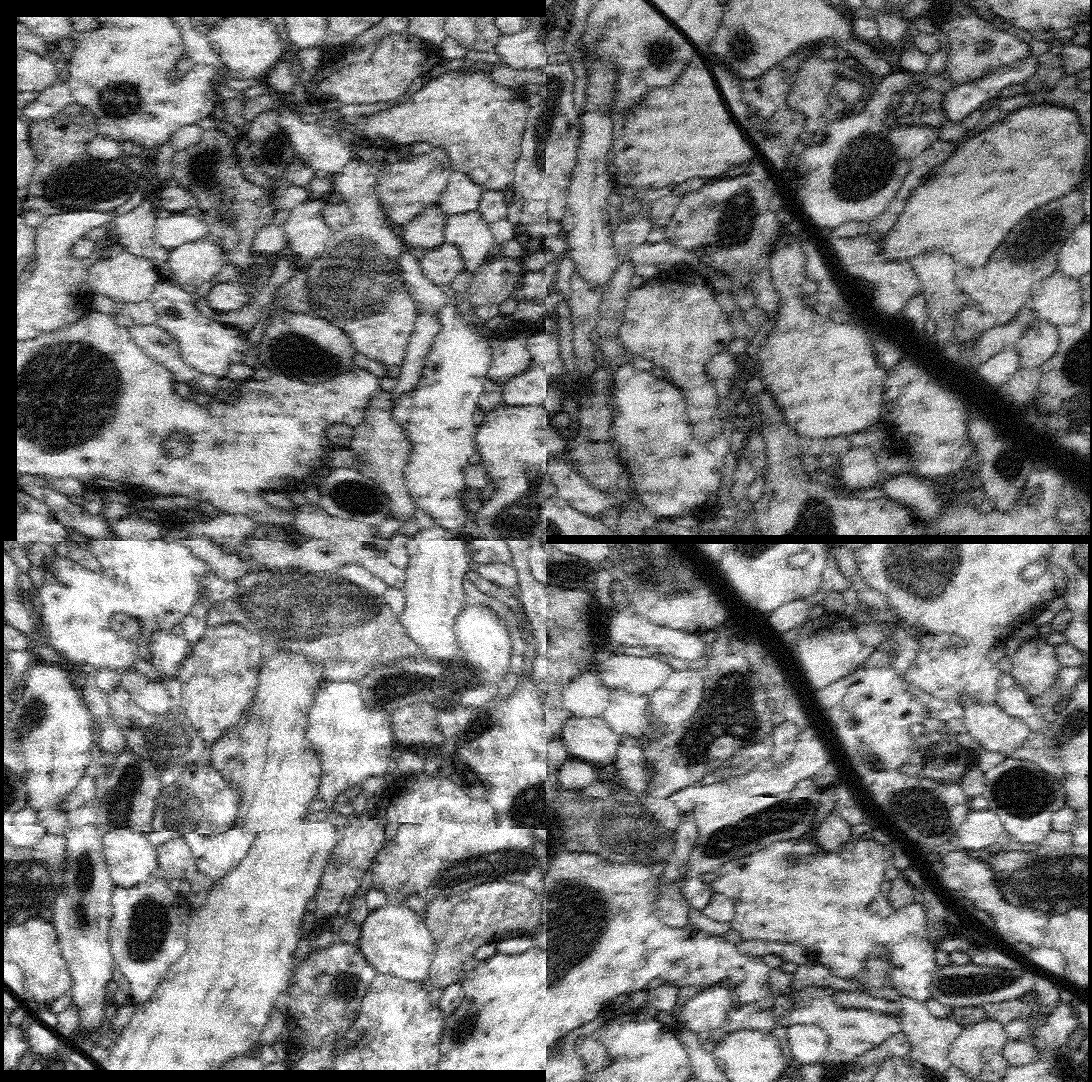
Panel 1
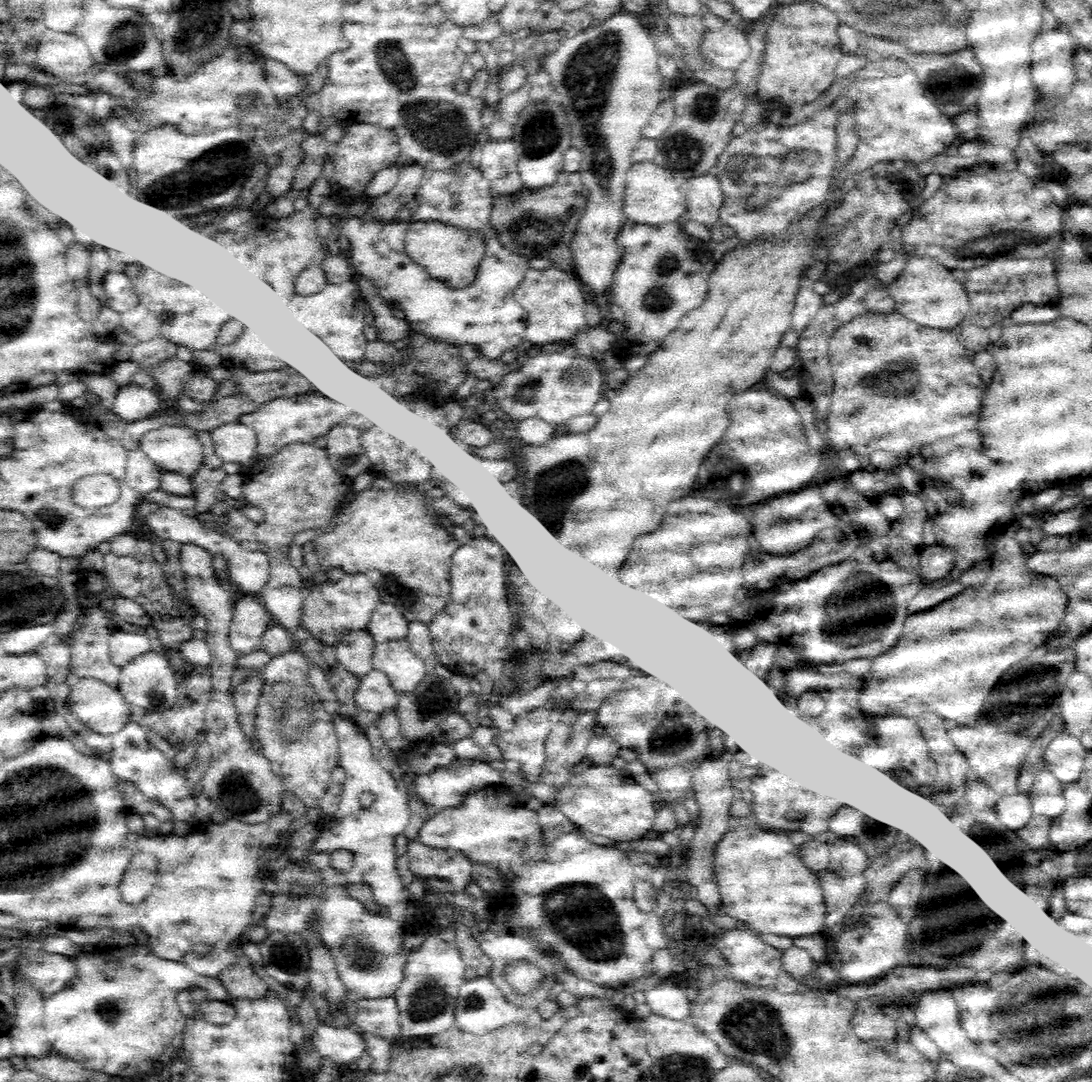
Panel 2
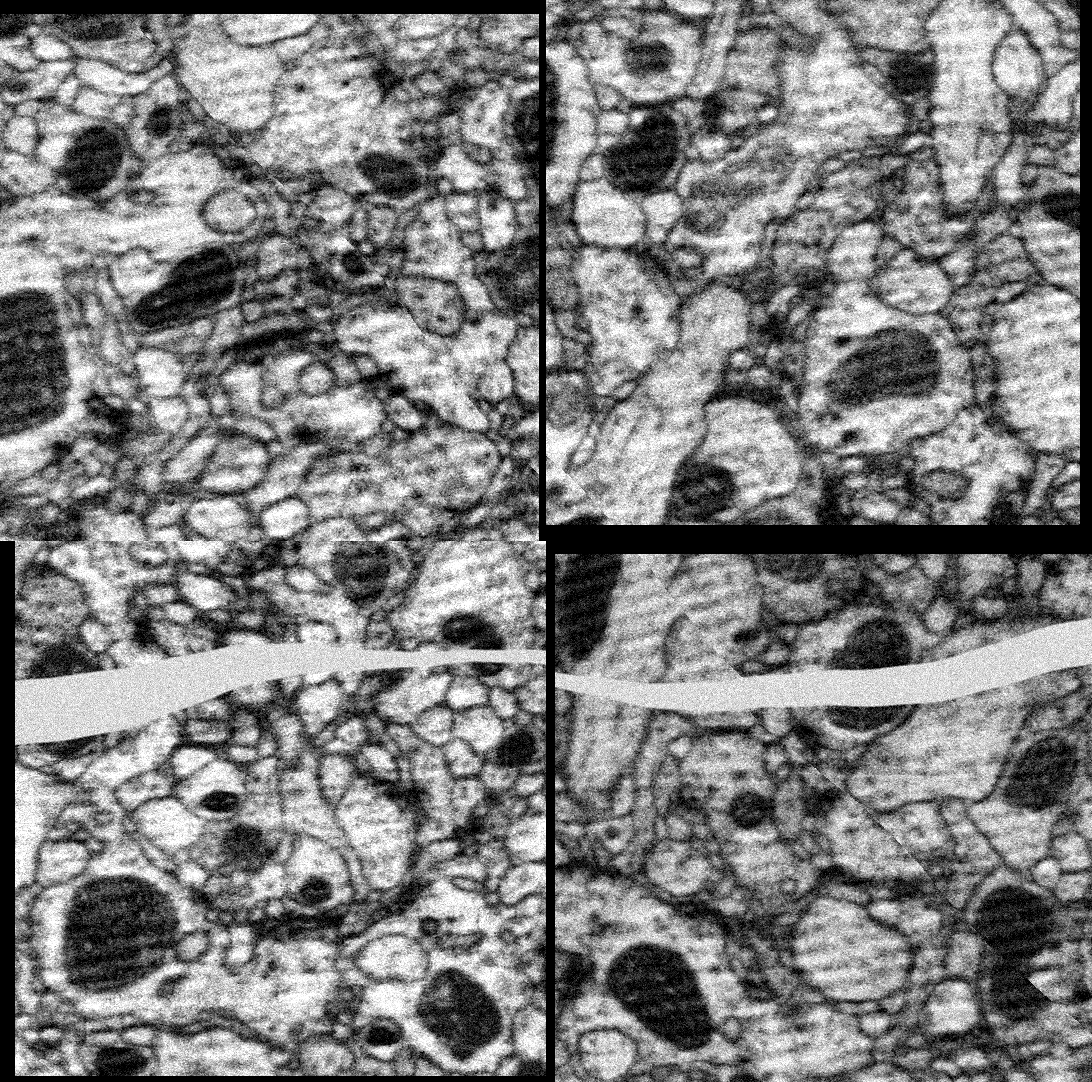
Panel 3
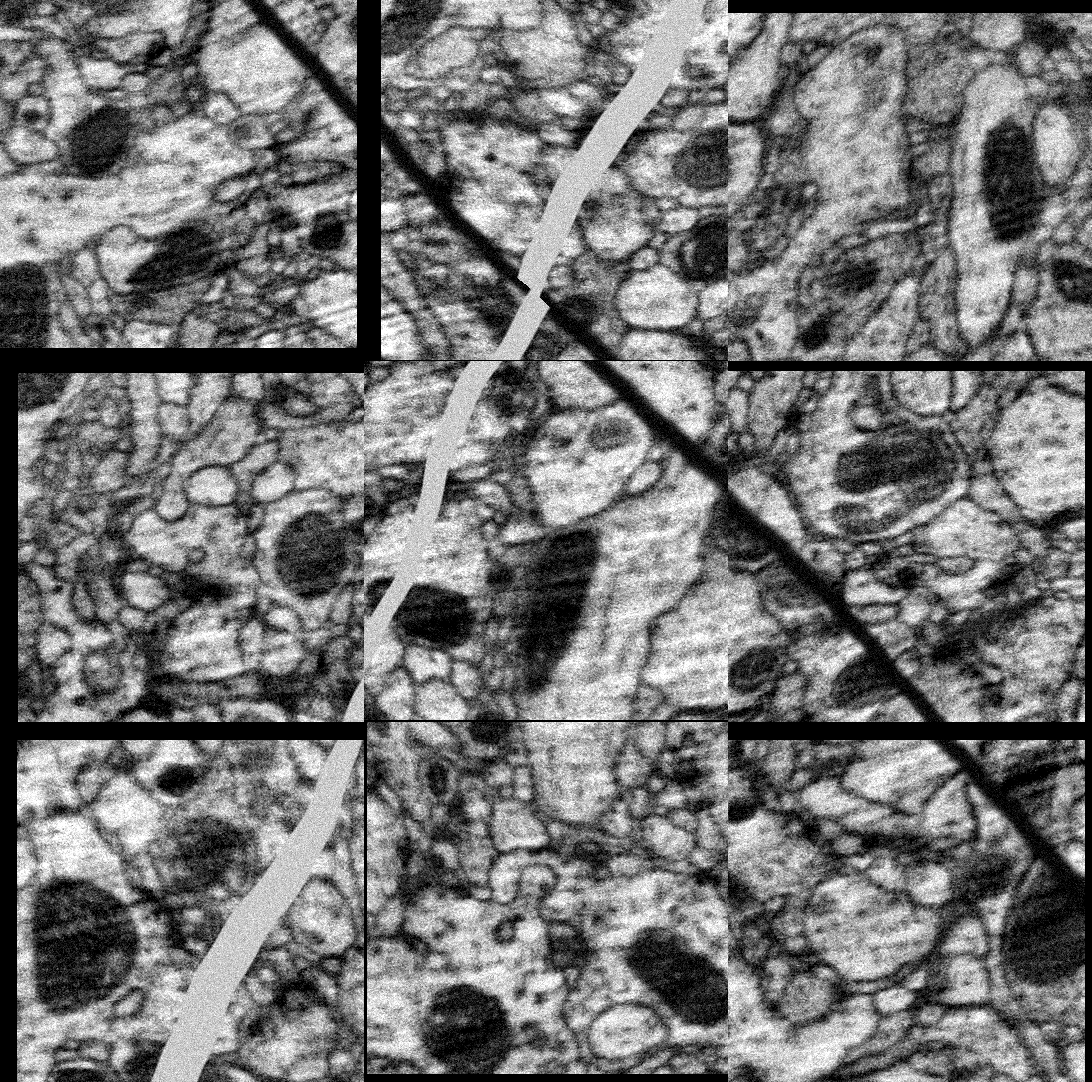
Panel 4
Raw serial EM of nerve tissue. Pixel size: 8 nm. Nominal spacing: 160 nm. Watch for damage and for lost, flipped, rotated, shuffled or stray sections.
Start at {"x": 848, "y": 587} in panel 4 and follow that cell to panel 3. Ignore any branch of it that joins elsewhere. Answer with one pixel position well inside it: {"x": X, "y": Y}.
{"x": 875, "y": 506}

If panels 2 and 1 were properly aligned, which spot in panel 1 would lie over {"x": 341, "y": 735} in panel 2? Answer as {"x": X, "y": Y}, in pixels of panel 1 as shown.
{"x": 411, "y": 305}

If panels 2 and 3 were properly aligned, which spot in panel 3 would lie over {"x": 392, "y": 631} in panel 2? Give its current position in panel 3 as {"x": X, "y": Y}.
{"x": 467, "y": 701}

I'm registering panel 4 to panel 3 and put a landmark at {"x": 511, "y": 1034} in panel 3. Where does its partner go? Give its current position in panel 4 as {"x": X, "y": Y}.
{"x": 515, "y": 1044}

